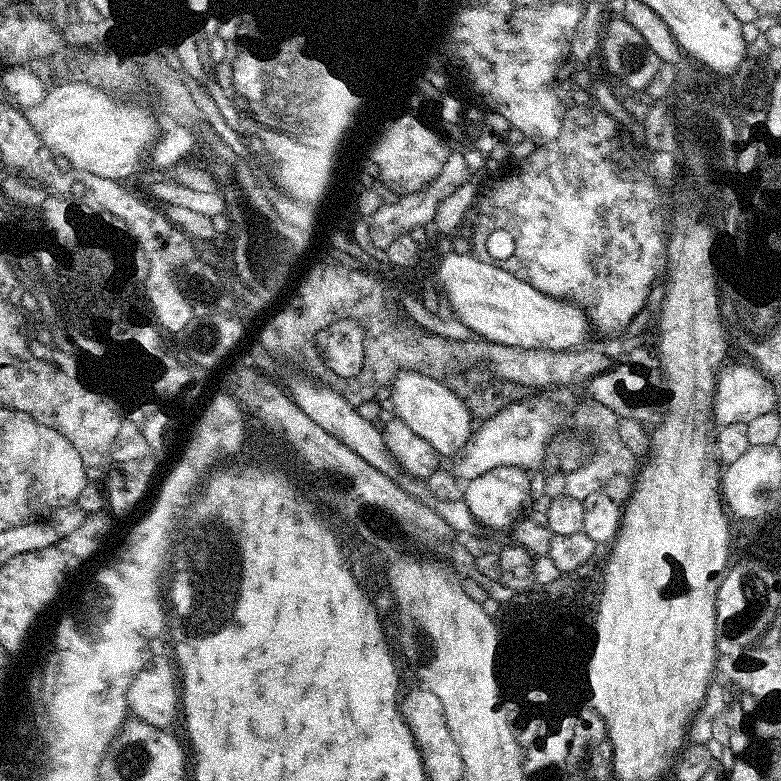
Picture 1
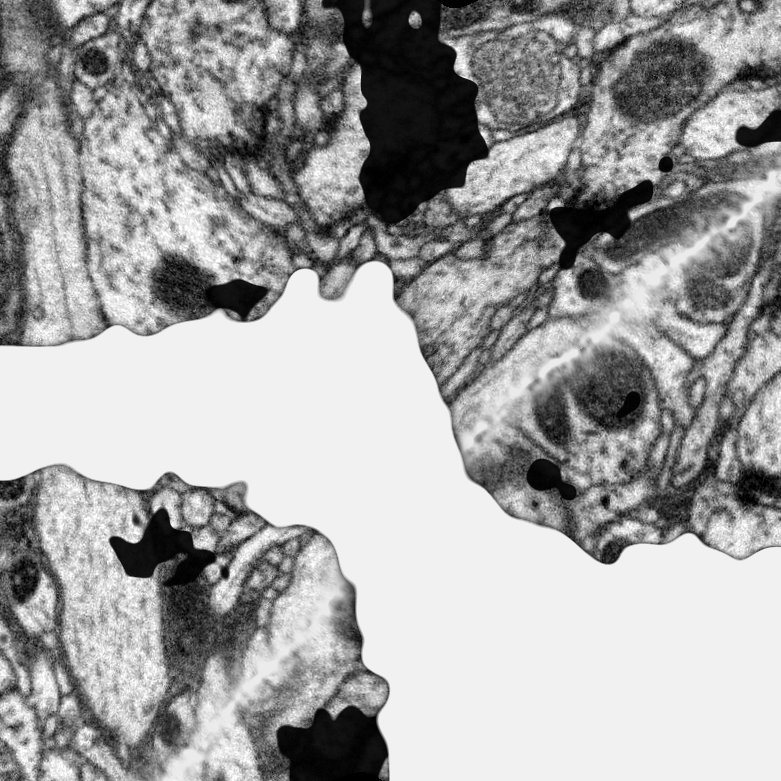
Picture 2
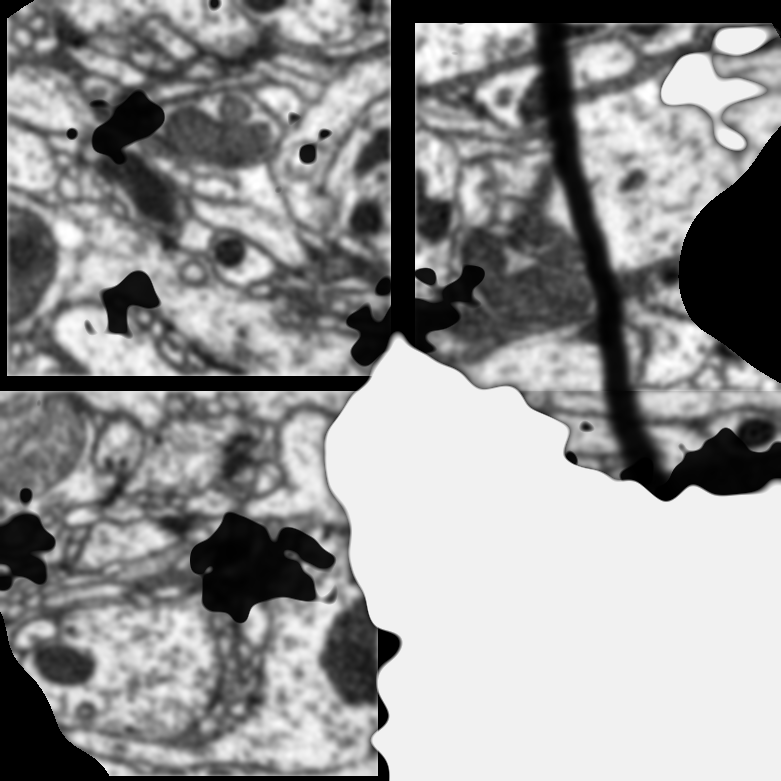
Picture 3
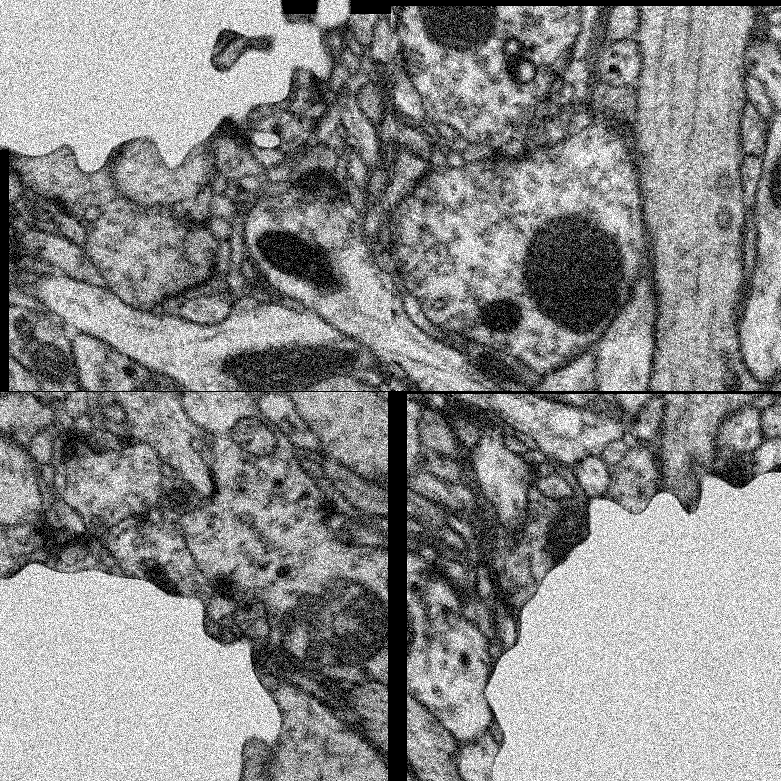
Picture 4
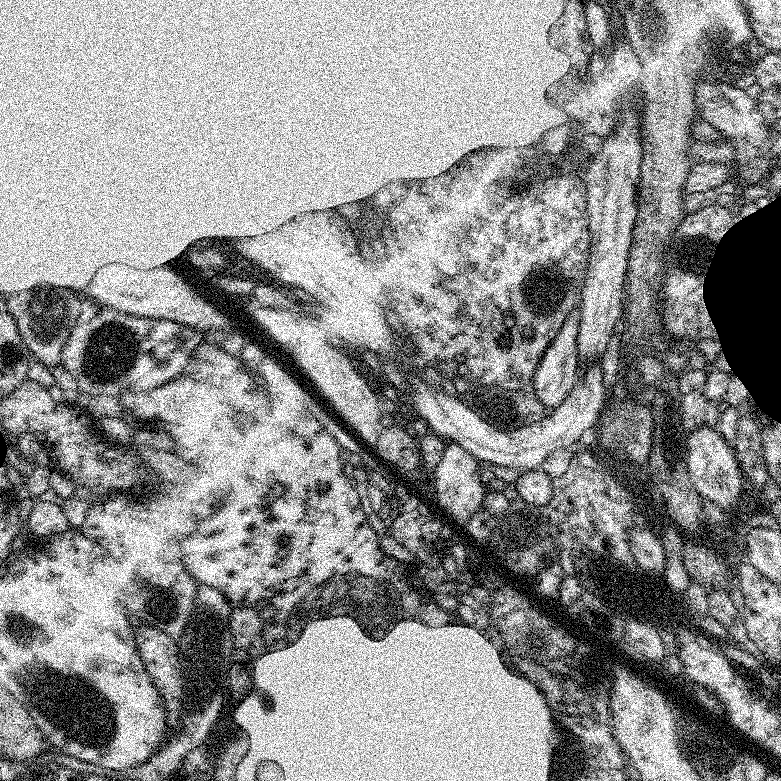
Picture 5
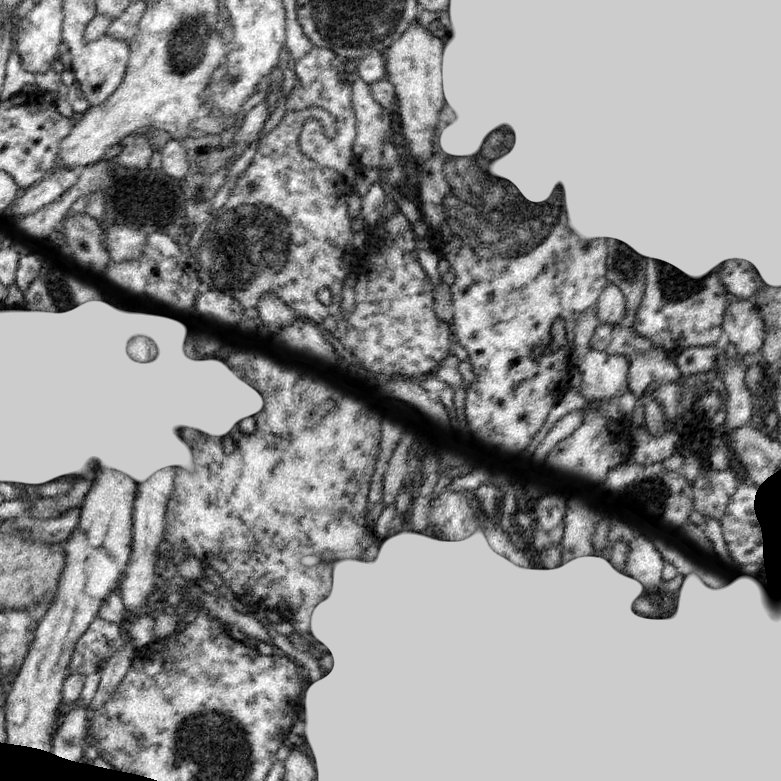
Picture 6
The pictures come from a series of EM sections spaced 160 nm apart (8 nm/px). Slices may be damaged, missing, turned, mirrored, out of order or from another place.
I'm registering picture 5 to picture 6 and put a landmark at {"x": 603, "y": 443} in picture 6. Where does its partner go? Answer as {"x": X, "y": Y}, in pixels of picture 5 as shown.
{"x": 175, "y": 412}

